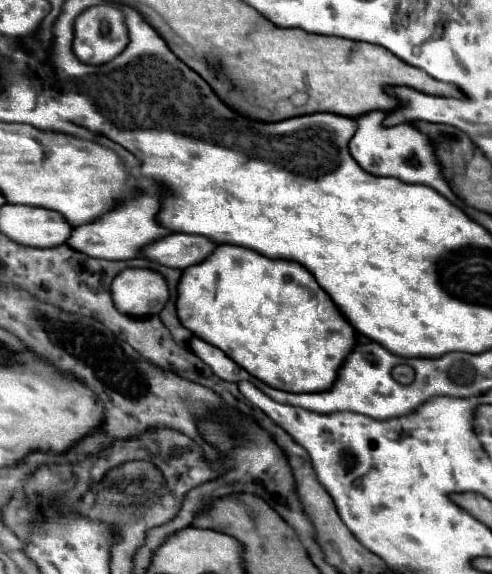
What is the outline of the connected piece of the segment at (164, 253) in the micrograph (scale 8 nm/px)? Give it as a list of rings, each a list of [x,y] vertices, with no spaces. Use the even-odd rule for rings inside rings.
[[[173,233],[153,241],[149,247],[143,249],[143,255],[167,267],[187,269],[191,265],[205,261],[215,249],[217,245],[211,239],[205,239],[203,235]]]

